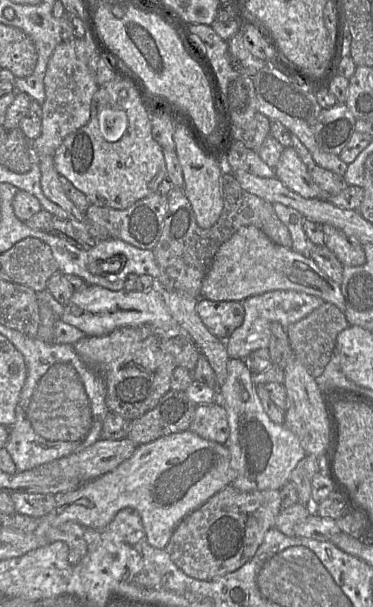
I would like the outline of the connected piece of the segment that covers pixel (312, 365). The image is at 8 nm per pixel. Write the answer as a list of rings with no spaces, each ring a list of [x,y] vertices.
[[[324,302],[306,317],[286,328],[294,354],[315,379],[323,373],[330,361],[334,353],[338,334],[348,326],[344,312],[339,310],[334,304]]]

